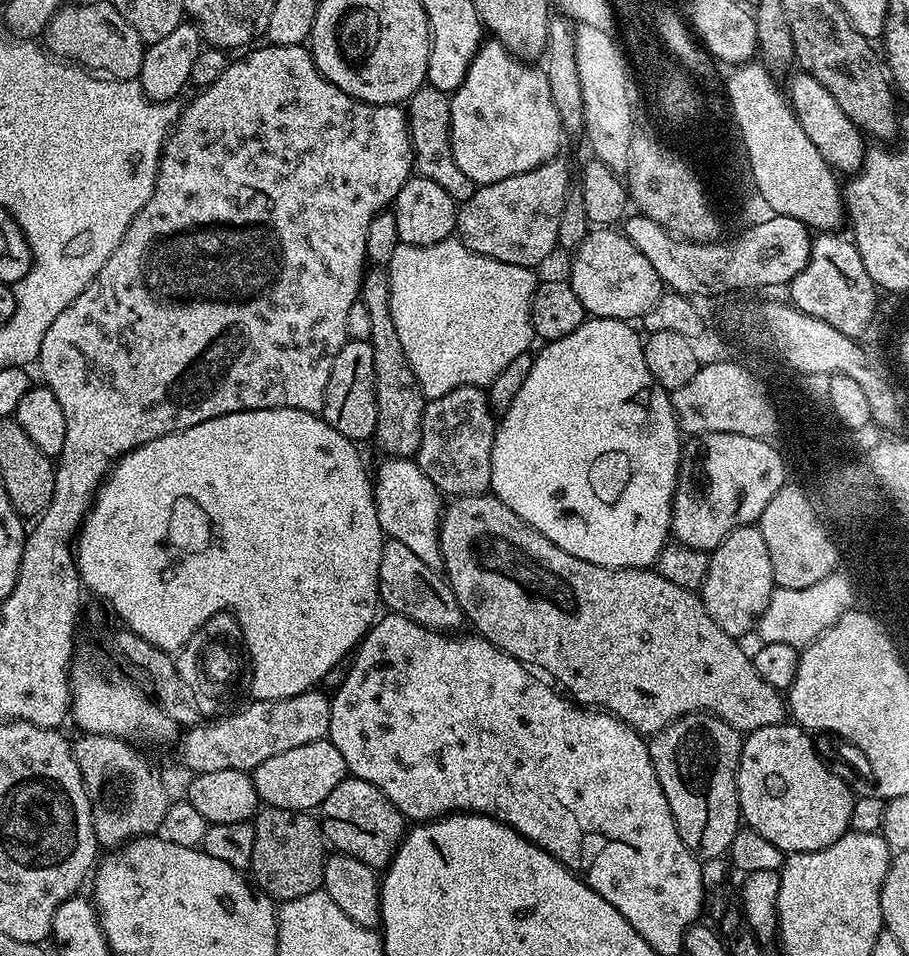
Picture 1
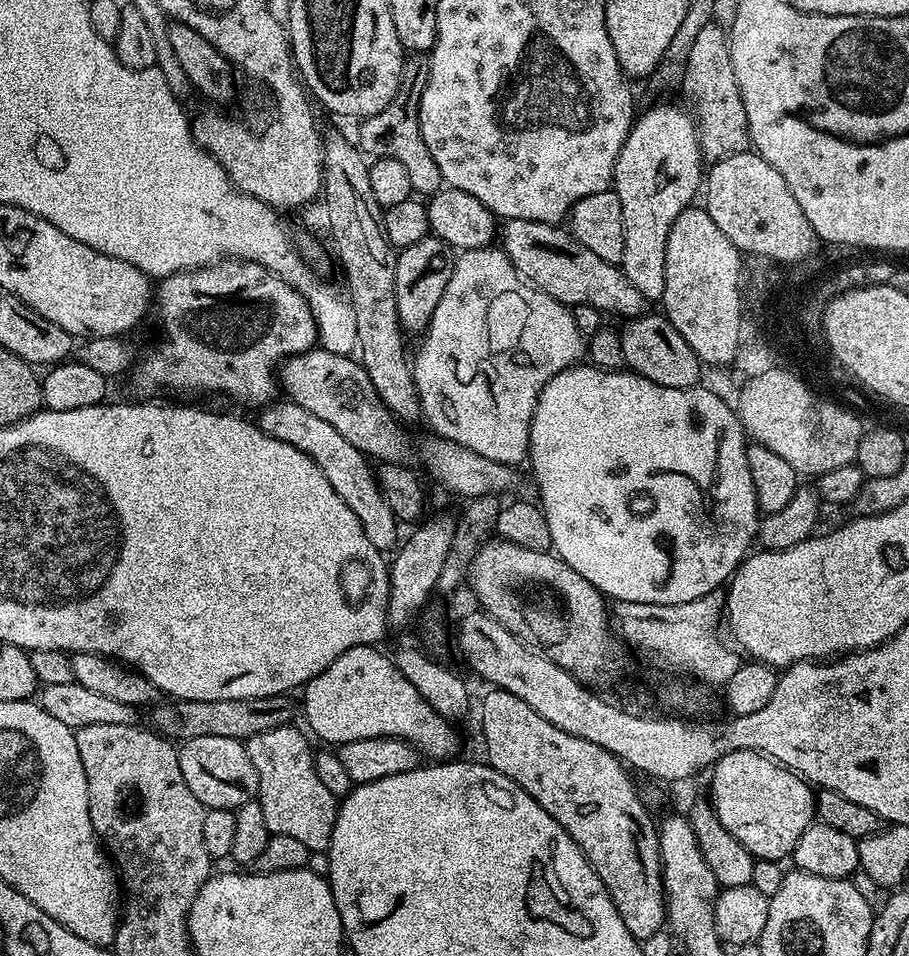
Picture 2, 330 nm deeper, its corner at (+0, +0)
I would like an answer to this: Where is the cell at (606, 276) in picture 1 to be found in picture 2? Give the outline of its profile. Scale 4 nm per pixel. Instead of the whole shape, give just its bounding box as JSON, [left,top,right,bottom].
[612,104,702,301]

